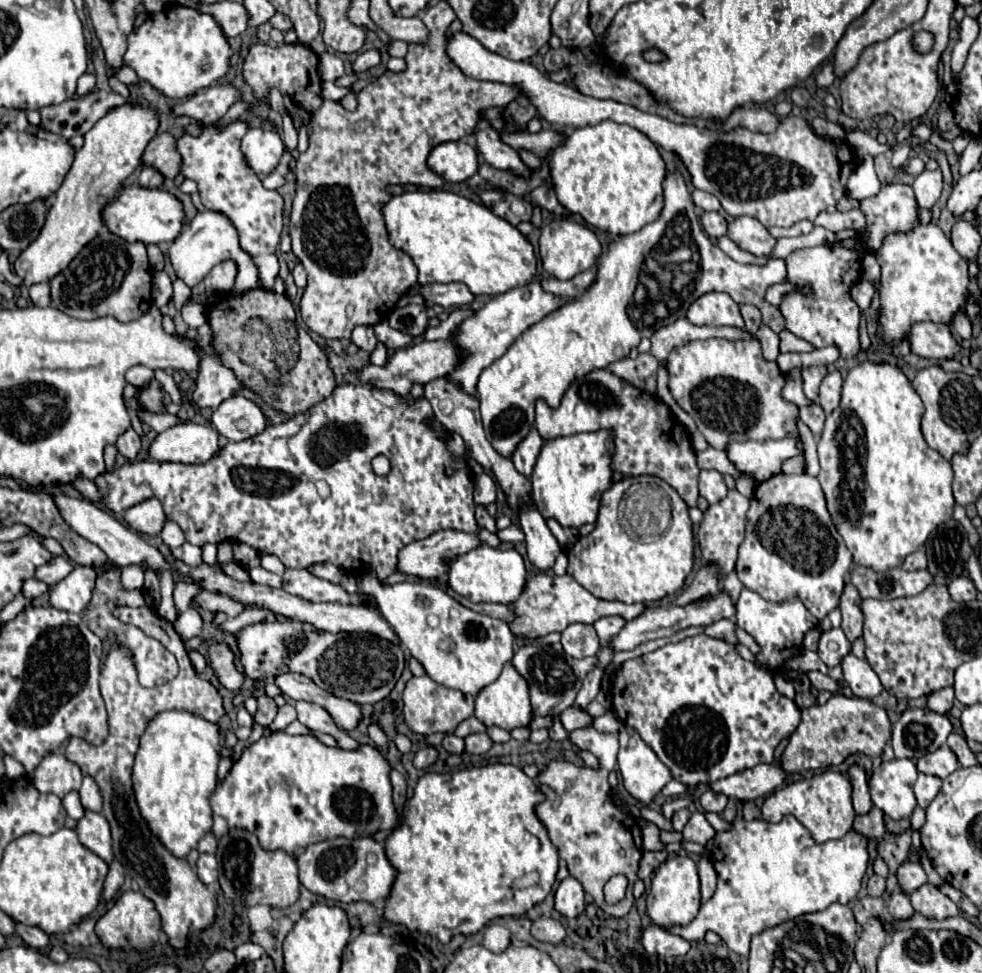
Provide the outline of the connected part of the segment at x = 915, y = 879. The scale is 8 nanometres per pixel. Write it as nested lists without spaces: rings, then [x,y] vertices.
[[[903,862],[897,870],[897,882],[901,886],[901,890],[905,894],[911,894],[915,892],[917,888],[921,888],[925,882],[927,882],[927,876],[921,868],[921,864],[915,864],[915,862]]]

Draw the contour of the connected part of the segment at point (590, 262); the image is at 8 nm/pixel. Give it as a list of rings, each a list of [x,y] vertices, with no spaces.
[[[557,218],[549,222],[545,228],[541,228],[539,258],[545,272],[557,280],[569,280],[571,276],[585,272],[587,268],[593,268],[601,252],[603,252],[603,246],[595,236],[595,232],[591,232],[587,226],[581,226],[571,218]]]

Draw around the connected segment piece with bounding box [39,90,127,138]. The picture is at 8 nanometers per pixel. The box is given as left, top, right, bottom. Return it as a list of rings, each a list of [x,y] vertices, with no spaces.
[[[95,90],[81,98],[65,100],[63,104],[45,106],[39,110],[41,128],[65,138],[83,136],[93,124],[103,118],[111,108],[125,104],[127,100],[115,92]]]

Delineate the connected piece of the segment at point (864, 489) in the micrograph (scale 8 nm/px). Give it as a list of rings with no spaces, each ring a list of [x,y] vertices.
[[[863,362],[847,374],[841,402],[825,420],[825,428],[817,444],[821,464],[817,480],[825,494],[831,520],[853,554],[855,566],[865,566],[875,572],[901,566],[909,554],[925,544],[927,536],[943,520],[953,516],[953,470],[939,452],[927,446],[919,428],[921,416],[923,402],[899,368],[891,364]]]

